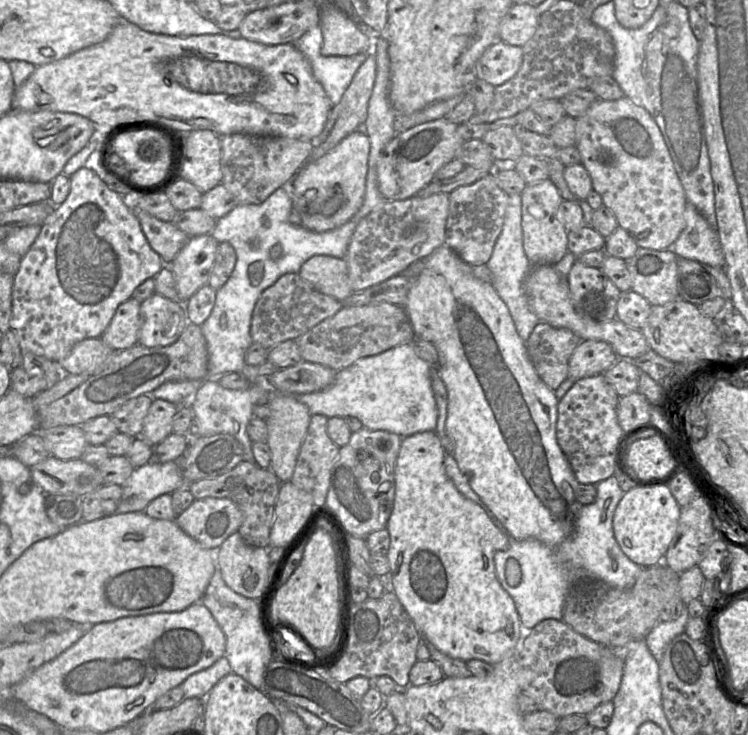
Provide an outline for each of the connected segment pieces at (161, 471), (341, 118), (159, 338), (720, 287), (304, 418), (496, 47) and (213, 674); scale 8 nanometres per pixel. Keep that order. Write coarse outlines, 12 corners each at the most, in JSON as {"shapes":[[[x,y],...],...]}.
{"shapes":[[[176,461],[134,468],[117,514],[188,487]],[[372,49],[332,105],[308,161],[364,126],[375,84]],[[154,293],[140,304],[138,343],[174,343],[188,323],[184,304]],[[678,257],[679,299],[732,299],[723,267]],[[274,393],[265,420],[270,469],[290,481],[311,416]],[[497,40],[476,62],[476,77],[496,87],[513,78],[521,46]],[[227,658],[190,675],[180,686],[185,698],[205,699],[232,672]]]}

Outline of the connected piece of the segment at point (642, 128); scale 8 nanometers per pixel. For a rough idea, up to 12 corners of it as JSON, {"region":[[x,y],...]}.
{"region":[[624,96],[575,119],[592,188],[639,248],[687,199],[653,117]]}

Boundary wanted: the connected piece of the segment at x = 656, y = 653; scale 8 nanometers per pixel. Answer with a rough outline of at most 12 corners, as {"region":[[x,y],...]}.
{"region":[[687,605],[677,619],[658,622],[646,645],[658,663],[670,641],[685,633]]}

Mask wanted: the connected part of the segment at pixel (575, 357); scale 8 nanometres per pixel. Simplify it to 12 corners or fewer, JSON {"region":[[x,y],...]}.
{"region":[[584,340],[568,362],[574,380],[603,374],[617,360],[603,341]]}

